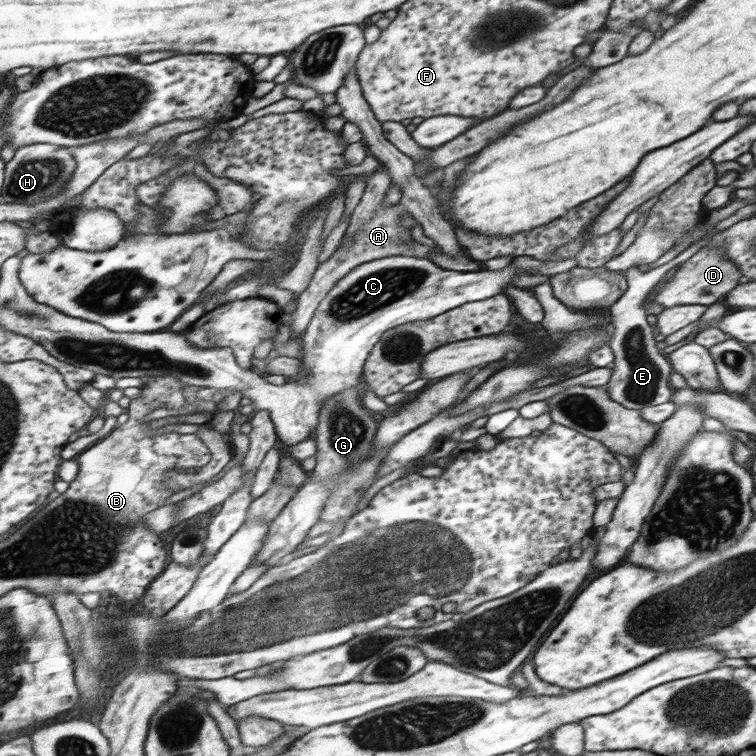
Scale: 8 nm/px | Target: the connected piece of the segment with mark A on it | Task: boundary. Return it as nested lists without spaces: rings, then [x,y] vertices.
[[[378,167],[376,171],[367,175],[363,194],[353,211],[351,211],[348,226],[339,242],[339,246],[328,259],[316,266],[307,288],[294,297],[296,300],[295,310],[291,313],[282,313],[281,323],[289,326],[290,339],[299,340],[300,335],[306,330],[314,310],[318,308],[318,304],[323,300],[323,297],[327,296],[331,288],[334,288],[335,282],[342,279],[345,274],[351,272],[351,269],[357,265],[362,265],[378,258],[413,255],[419,259],[429,259],[438,267],[442,267],[443,270],[475,272],[483,269],[481,261],[471,259],[469,256],[451,258],[451,256],[445,256],[437,247],[431,248],[415,242],[410,234],[407,234],[409,230],[403,230],[403,226],[399,226],[397,206],[385,206],[383,204],[383,197],[386,196],[390,184],[391,177],[385,168]]]

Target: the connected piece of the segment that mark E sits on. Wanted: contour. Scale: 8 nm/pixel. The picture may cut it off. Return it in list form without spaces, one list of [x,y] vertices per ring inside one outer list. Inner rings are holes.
[[[710,235],[694,241],[668,263],[649,271],[642,272],[636,266],[624,270],[626,289],[612,306],[608,307],[613,329],[611,329],[611,338],[609,338],[607,344],[613,350],[614,359],[611,363],[613,372],[610,374],[610,380],[607,382],[606,391],[615,402],[622,404],[623,407],[627,407],[629,410],[641,411],[641,408],[658,406],[668,402],[671,396],[669,375],[673,373],[672,367],[665,355],[659,353],[659,350],[655,347],[656,342],[653,339],[651,327],[647,323],[645,309],[641,307],[641,302],[643,302],[647,292],[659,282],[669,268],[690,258],[707,244],[709,237]]]

